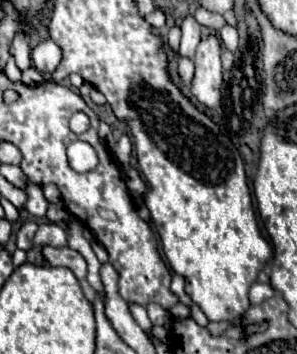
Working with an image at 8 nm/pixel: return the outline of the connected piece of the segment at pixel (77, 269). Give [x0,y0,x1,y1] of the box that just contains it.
[41,246,87,280]

